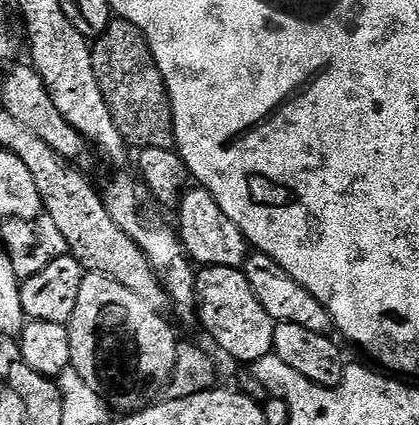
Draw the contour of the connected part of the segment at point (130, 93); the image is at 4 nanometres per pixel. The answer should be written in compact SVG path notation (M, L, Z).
M114 20L108 25L106 32L102 32L102 36L91 43L91 47L94 72L98 76L102 96L125 143L140 150L173 149L176 145L176 129L172 101L168 98L162 72L140 29L132 22Z

